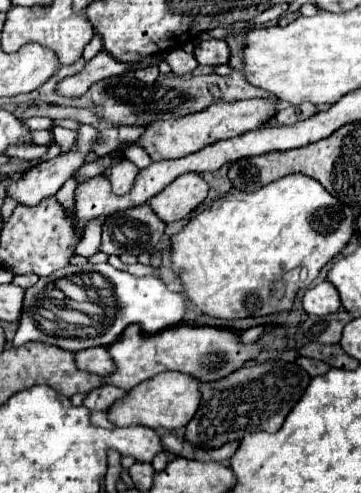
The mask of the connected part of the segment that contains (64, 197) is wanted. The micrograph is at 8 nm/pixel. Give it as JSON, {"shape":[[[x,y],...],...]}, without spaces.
{"shape":[[[69,179],[69,181],[57,191],[57,195],[55,195],[57,203],[65,209],[67,215],[69,215],[71,209],[73,209],[73,195],[75,195],[75,189],[77,189],[77,183],[75,183],[73,179]]]}

